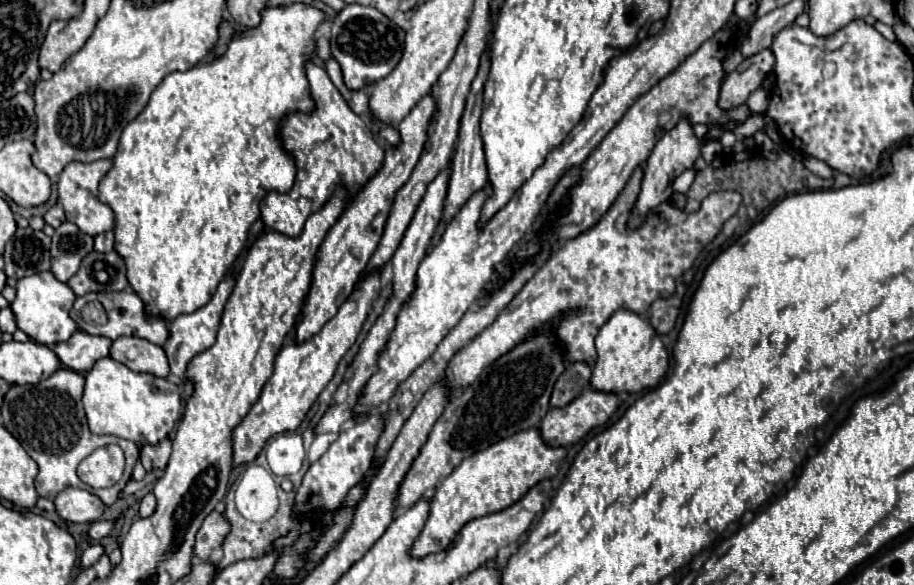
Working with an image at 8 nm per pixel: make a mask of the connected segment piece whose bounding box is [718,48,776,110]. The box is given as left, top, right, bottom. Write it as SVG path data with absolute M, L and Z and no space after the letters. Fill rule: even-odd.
M762 50L750 58L746 58L734 72L730 72L722 84L718 106L722 110L732 110L746 104L748 96L760 88L764 76L774 68L772 50Z

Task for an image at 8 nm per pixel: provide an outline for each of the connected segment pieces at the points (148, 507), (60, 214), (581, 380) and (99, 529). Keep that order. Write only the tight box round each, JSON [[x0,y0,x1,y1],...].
[[140,492,156,518],[44,204,66,228],[550,362,592,408],[88,520,114,540]]

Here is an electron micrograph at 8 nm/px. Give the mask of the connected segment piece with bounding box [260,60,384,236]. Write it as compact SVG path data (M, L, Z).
M306 60L306 78L314 108L310 112L296 110L286 114L278 126L282 148L296 164L294 186L286 194L268 192L260 204L264 224L286 236L298 236L308 216L320 210L340 184L350 194L356 194L378 172L384 160L384 150L374 140L370 126L350 110L326 70L316 66L312 60Z

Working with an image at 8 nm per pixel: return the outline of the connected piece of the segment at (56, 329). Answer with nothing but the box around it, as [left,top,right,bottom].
[10,272,76,346]

